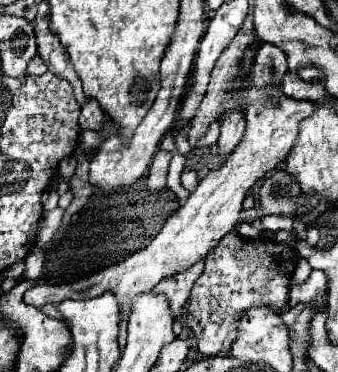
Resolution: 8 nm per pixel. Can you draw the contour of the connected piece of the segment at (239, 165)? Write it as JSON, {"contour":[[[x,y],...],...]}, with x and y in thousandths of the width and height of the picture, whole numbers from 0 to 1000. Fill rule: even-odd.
{"contour":[[[775,118],[757,145],[757,161],[751,161],[746,199],[734,210],[746,231],[704,247],[716,258],[716,274],[728,290],[734,344],[722,355],[722,371],[710,376],[710,392],[698,392],[698,409],[680,414],[675,435],[657,452],[621,457],[592,484],[586,505],[562,522],[556,543],[491,591],[473,629],[426,672],[408,672],[391,688],[379,688],[373,699],[278,737],[278,753],[266,769],[272,801],[331,780],[349,806],[349,828],[355,828],[355,849],[361,849],[361,823],[379,817],[391,828],[391,812],[408,790],[444,785],[473,753],[485,753],[509,737],[527,737],[533,726],[556,726],[586,699],[609,694],[615,677],[633,672],[639,651],[651,651],[651,640],[663,640],[663,629],[686,624],[686,613],[704,597],[704,575],[716,565],[722,522],[734,522],[734,511],[763,484],[775,484],[787,468],[799,468],[805,457],[822,457],[834,446],[840,425],[852,419],[852,403],[876,387],[876,360],[888,355],[888,328],[899,317],[911,317],[911,306],[923,306],[929,296],[923,269],[876,274],[876,269],[828,253],[828,220],[849,191],[852,172],[840,140],[828,140],[828,129],[817,129],[817,124]],[[799,194],[808,196],[805,212],[814,223],[805,269],[787,263],[787,247],[793,247],[787,226],[799,226]]]}

